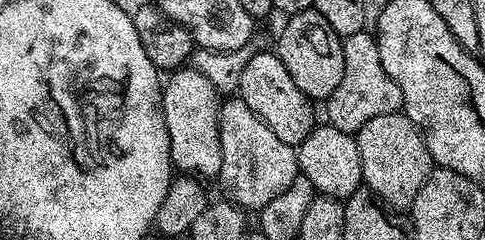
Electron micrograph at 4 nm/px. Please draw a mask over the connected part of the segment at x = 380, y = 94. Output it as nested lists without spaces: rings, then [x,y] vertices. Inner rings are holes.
[[[365,29],[353,35],[343,36],[344,68],[342,82],[338,89],[326,100],[328,107],[327,122],[334,129],[342,129],[348,135],[355,135],[374,117],[386,117],[386,113],[400,111],[404,105],[402,89],[398,89],[396,82],[386,73],[382,65],[382,56],[378,54],[375,34]]]

